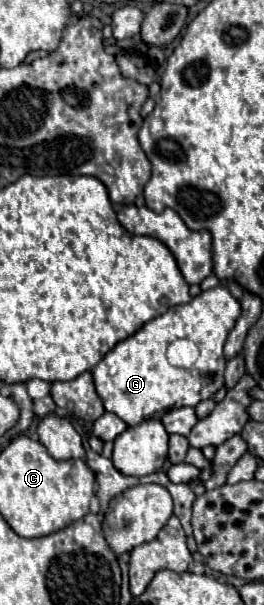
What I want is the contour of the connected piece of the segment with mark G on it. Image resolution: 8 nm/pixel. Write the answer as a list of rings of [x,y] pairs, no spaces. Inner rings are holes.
[[[219,285],[201,291],[185,305],[171,307],[119,341],[91,371],[105,411],[115,413],[127,425],[137,425],[145,419],[161,419],[173,407],[195,407],[199,401],[211,399],[225,385],[223,373],[227,359],[223,357],[223,345],[239,315],[239,301],[225,285]],[[179,337],[187,337],[199,347],[199,359],[189,369],[173,367],[165,357],[167,345]]]

